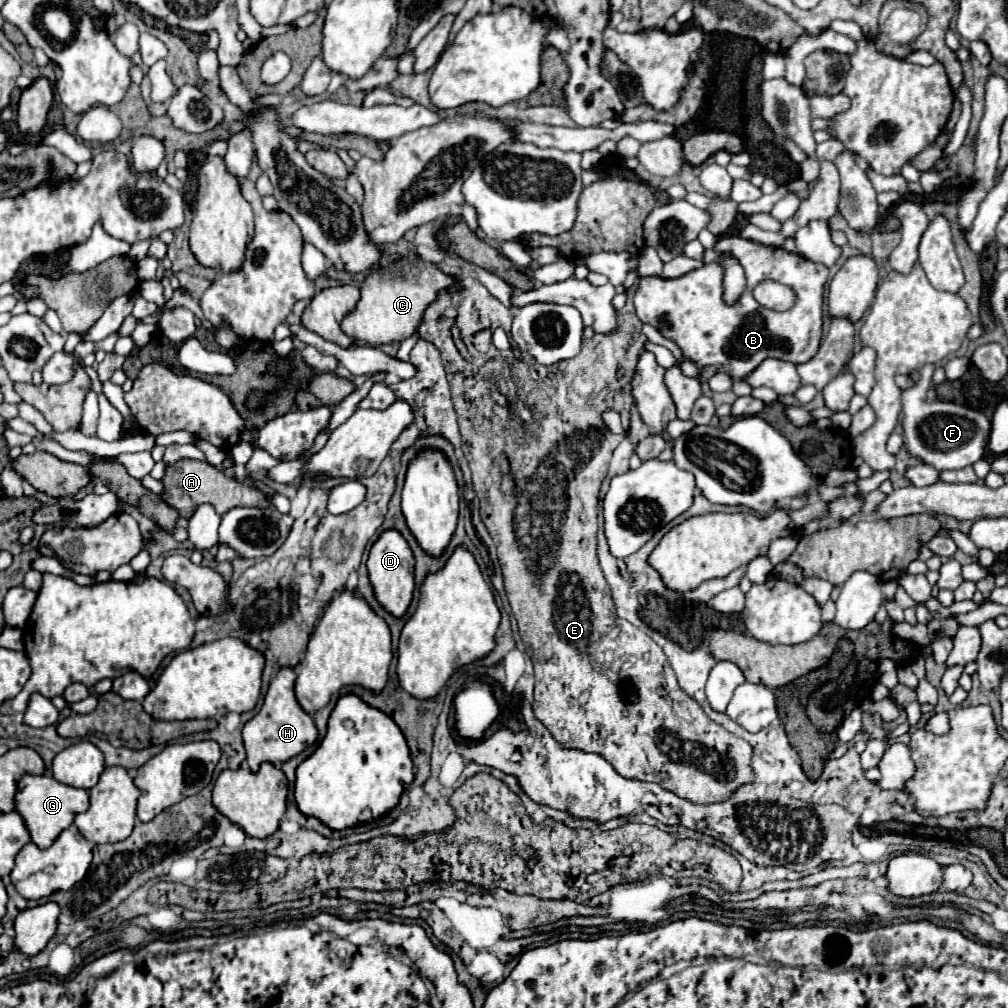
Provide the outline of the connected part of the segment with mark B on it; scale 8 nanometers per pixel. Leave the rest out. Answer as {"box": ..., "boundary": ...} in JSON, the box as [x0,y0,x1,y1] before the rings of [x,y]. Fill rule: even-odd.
{"box":[635,235,829,379],"boundary":[[[737,235],[721,237],[715,249],[719,253],[733,253],[745,269],[747,289],[735,305],[727,305],[721,299],[721,265],[707,263],[677,279],[643,277],[635,293],[639,319],[651,323],[663,337],[675,341],[685,359],[691,359],[697,367],[725,367],[725,373],[731,379],[747,377],[767,357],[777,357],[795,365],[807,363],[817,353],[821,341],[823,285],[829,269],[805,259],[803,255],[747,241]],[[763,279],[791,287],[797,297],[795,305],[781,313],[763,309],[753,297],[753,289]]]}

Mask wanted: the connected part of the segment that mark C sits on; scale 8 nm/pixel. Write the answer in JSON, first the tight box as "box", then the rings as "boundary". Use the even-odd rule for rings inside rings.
{"box":[341,255,453,345],"boundary":[[[405,255],[377,273],[369,273],[361,285],[361,299],[343,321],[341,329],[357,341],[367,345],[385,345],[385,343],[401,343],[417,331],[423,311],[437,297],[437,293],[449,287],[453,279],[437,269],[433,263],[423,261],[417,255]]]}

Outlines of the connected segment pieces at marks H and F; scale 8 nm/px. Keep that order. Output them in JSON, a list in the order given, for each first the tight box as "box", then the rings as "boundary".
[{"box":[243,667,317,771],"boundary":[[[291,667],[279,669],[277,675],[269,683],[269,691],[265,695],[263,707],[243,727],[243,743],[245,743],[247,763],[251,771],[257,771],[259,765],[265,761],[281,765],[317,741],[315,721],[311,719],[307,711],[303,711],[303,707],[295,699],[295,691],[293,691],[295,677],[297,675]]]},{"box":[903,365,991,471],"boundary":[[[933,365],[921,369],[921,379],[907,391],[903,391],[903,439],[905,449],[911,457],[921,459],[927,465],[933,465],[939,471],[945,469],[961,469],[973,465],[983,457],[985,445],[989,441],[991,423],[987,417],[975,409],[969,409],[959,403],[945,401],[925,401],[925,393],[931,387],[931,371]]]}]

